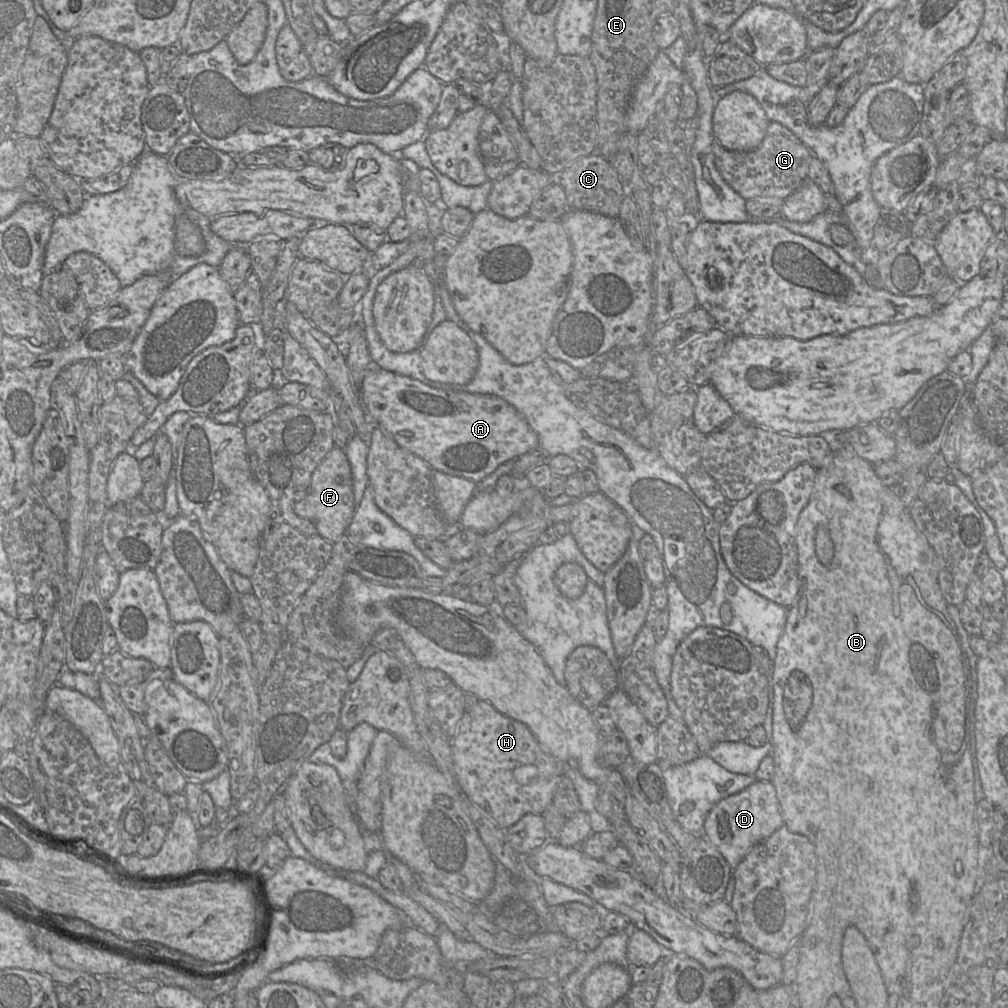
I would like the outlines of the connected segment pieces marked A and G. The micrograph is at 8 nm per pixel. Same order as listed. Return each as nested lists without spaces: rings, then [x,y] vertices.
[[[380,369],[366,373],[359,398],[370,421],[388,433],[400,447],[423,459],[433,470],[475,483],[492,474],[501,464],[539,449],[538,436],[524,417],[495,395],[432,388],[417,379]]]
[[[770,122],[760,146],[749,152],[734,152],[722,147],[716,140],[712,146],[714,162],[724,181],[743,199],[781,199],[786,200],[808,179],[812,151],[789,129],[778,122]]]

